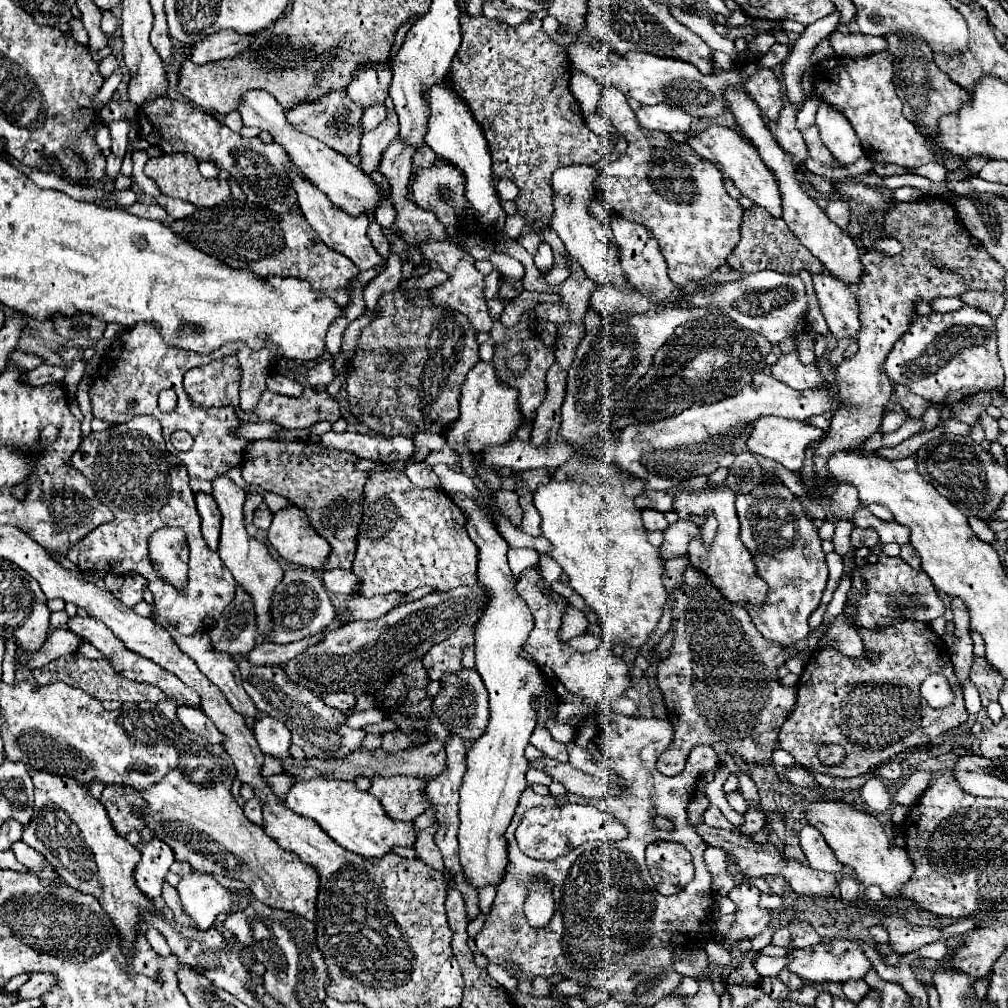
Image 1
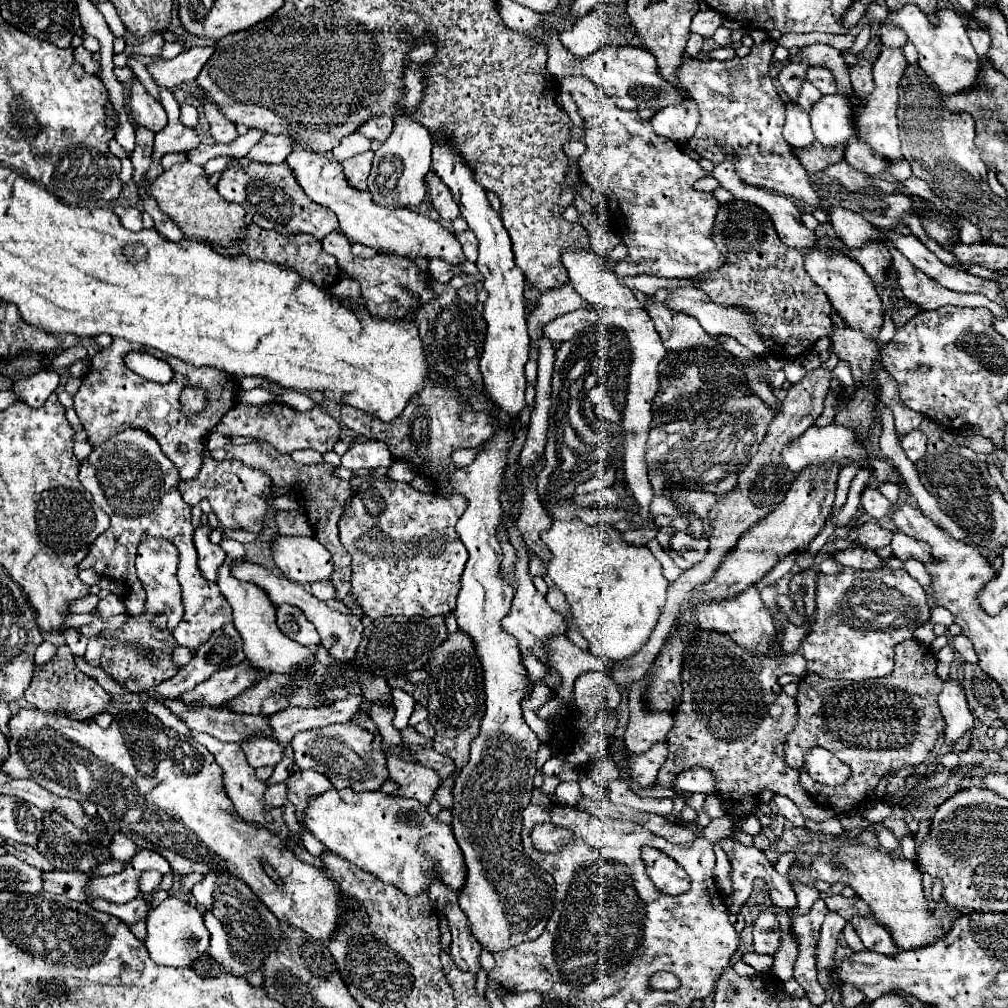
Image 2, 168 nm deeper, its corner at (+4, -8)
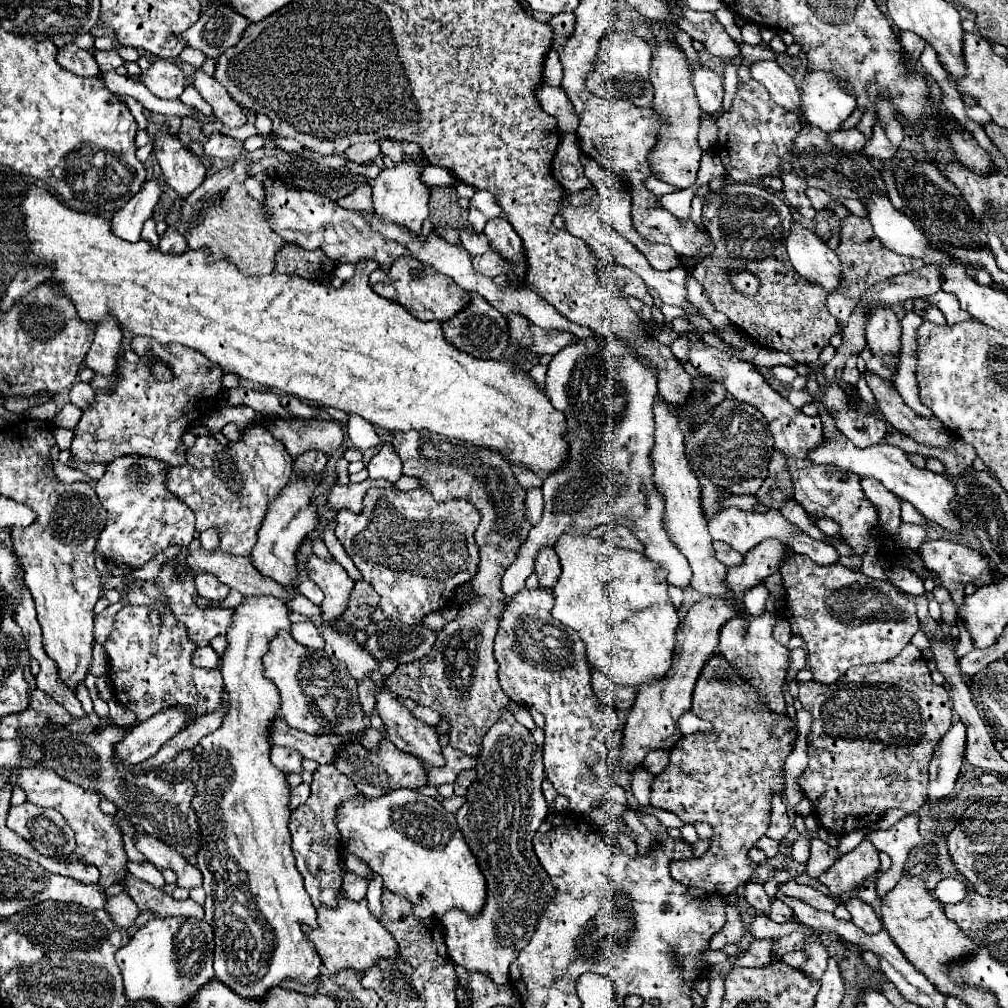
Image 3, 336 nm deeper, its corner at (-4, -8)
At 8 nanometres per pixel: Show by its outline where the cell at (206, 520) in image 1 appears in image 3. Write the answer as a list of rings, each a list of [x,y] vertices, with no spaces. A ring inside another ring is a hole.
[[[205,571],[197,573],[195,583],[197,583],[197,591],[201,593],[201,597],[207,597],[217,603],[221,603],[229,593],[229,587],[225,583],[221,583],[213,573],[205,573]]]

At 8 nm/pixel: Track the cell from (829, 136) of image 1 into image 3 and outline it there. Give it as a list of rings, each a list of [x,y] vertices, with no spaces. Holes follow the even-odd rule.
[[[807,73],[801,87],[801,101],[805,119],[825,133],[839,131],[857,107],[855,99],[841,91],[829,73]]]

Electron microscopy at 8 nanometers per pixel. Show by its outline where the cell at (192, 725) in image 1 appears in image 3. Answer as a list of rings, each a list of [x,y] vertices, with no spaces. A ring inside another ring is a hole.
[[[319,765],[313,773],[313,791],[307,803],[299,805],[295,813],[289,815],[289,831],[291,831],[291,851],[295,855],[295,865],[305,881],[305,891],[309,893],[315,907],[319,905],[335,905],[335,893],[341,887],[343,870],[339,869],[340,842],[339,830],[335,827],[335,811],[337,805],[345,799],[357,795],[353,781],[343,773],[337,773],[333,765]]]

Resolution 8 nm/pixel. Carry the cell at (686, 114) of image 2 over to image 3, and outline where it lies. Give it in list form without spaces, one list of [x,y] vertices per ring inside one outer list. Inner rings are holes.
[[[697,69],[693,73],[693,85],[697,93],[697,101],[701,111],[711,113],[721,107],[723,101],[723,85],[715,71],[711,69]]]

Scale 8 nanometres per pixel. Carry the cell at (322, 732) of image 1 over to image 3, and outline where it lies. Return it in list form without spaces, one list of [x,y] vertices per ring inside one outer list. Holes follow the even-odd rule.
[[[361,733],[351,735],[351,739],[343,743],[343,747],[335,753],[335,759],[333,759],[333,765],[337,767],[337,771],[347,775],[355,783],[359,793],[365,793],[369,797],[381,797],[393,789],[417,789],[427,783],[423,765],[415,755],[397,749],[389,739],[379,741],[377,751],[369,751],[367,747],[361,745],[359,737]]]

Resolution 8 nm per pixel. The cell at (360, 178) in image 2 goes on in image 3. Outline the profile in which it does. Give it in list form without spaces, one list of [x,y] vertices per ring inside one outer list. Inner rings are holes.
[[[361,181],[355,185],[355,189],[343,197],[341,201],[337,201],[341,207],[349,209],[349,211],[357,211],[357,213],[369,213],[373,211],[373,203],[371,203],[371,185]]]

